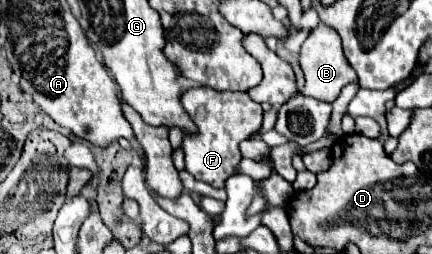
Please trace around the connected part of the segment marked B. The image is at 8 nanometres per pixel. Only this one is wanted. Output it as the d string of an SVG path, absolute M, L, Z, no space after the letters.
M320 24L310 32L310 36L306 38L306 42L300 48L300 58L298 60L300 60L300 68L304 72L304 80L306 80L304 90L302 90L302 94L306 94L306 96L312 96L316 100L332 104L346 84L350 84L350 82L358 84L356 72L350 68L350 64L346 62L346 58L342 54L340 38L330 26Z

